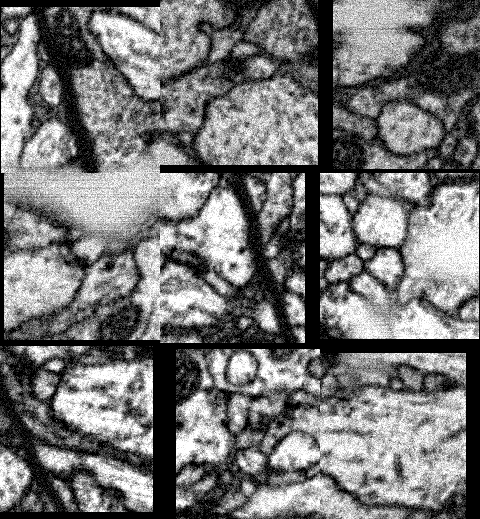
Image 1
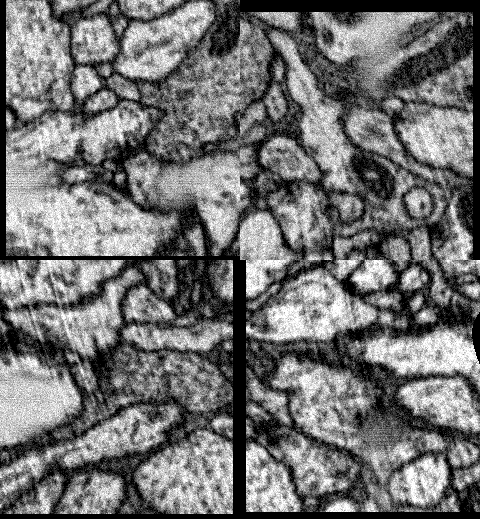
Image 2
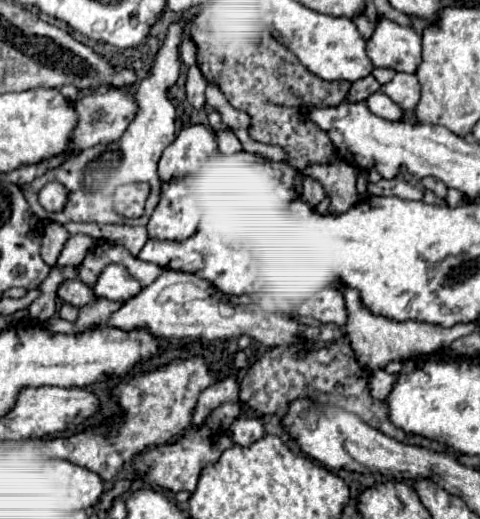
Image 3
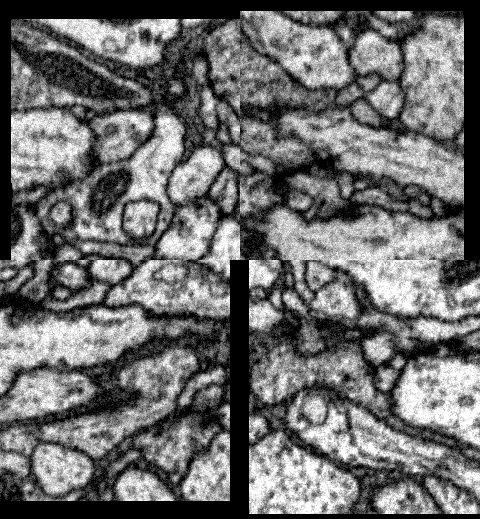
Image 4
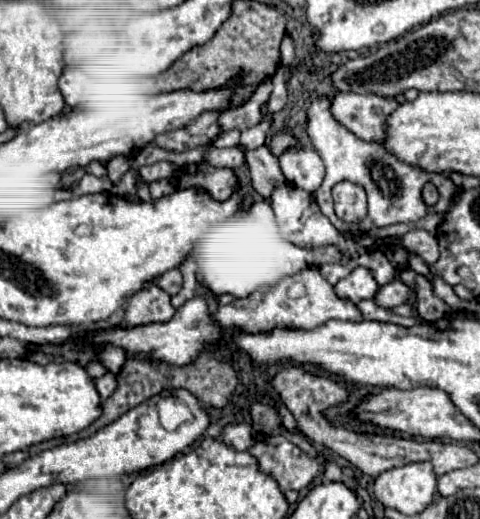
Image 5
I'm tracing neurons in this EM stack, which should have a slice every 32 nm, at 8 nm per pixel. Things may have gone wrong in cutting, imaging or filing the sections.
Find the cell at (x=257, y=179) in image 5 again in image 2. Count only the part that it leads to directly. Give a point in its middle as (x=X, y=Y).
(x=267, y=181)

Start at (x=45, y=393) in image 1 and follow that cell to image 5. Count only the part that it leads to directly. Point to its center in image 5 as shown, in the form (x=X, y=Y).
(x=107, y=385)

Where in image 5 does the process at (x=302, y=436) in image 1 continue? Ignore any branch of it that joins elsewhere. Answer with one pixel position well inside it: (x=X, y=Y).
(x=361, y=285)

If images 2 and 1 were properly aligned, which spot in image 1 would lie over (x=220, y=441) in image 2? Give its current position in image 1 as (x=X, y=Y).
(x=264, y=87)

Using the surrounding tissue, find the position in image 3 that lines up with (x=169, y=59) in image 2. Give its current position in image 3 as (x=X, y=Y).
(x=310, y=56)

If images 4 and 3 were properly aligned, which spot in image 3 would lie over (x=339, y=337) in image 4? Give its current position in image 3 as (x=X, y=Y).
(x=331, y=343)

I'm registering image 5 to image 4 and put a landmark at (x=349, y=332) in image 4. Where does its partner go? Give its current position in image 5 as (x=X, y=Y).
(x=138, y=338)

